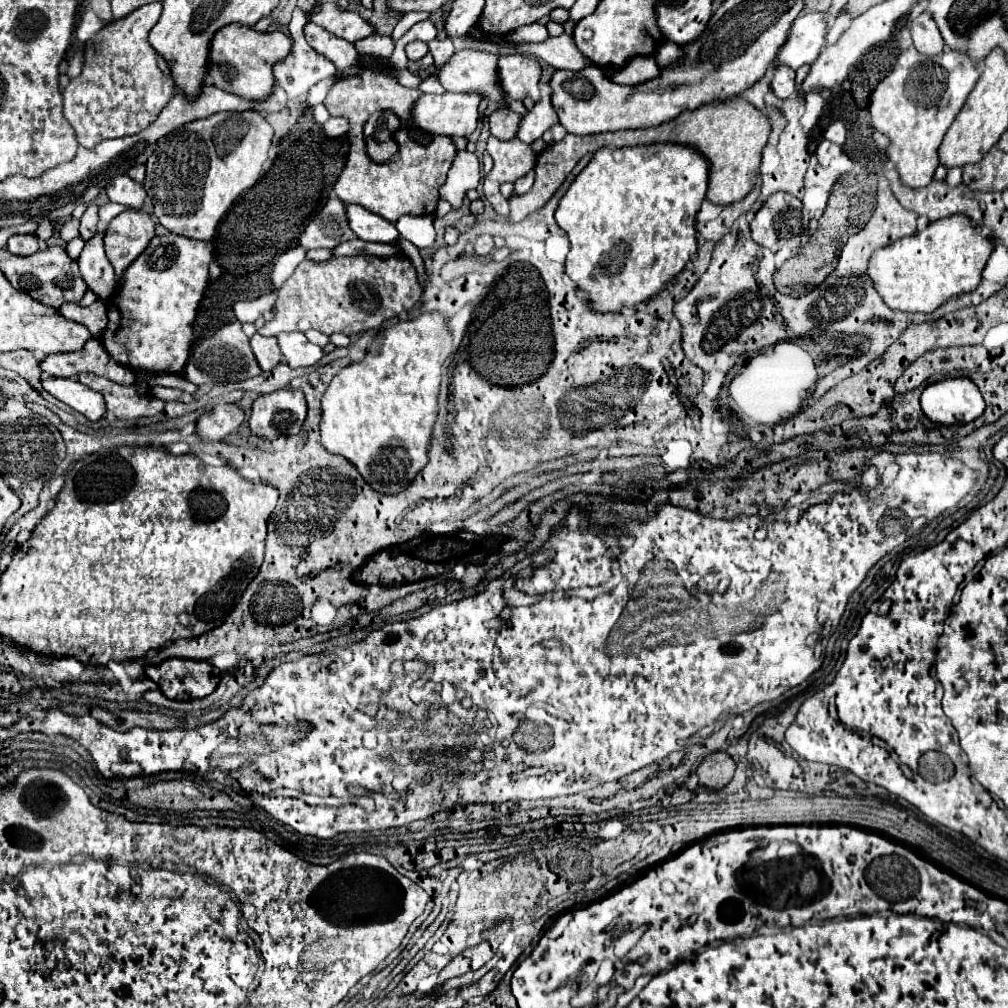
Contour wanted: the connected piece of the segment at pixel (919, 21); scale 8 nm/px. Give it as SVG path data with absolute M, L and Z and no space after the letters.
M922 12L918 18L914 18L910 22L910 32L912 32L914 48L920 54L936 56L936 54L944 52L944 40L940 36L940 30L938 30L934 18L928 12Z

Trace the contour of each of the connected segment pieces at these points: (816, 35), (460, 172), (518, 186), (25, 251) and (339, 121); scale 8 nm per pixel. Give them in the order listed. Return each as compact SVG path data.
M814 12L796 18L794 26L790 28L790 38L786 38L782 50L778 50L778 58L774 58L772 68L790 66L792 70L798 70L804 64L812 64L824 46L824 36L824 14Z
M458 152L454 164L448 172L448 180L440 188L440 198L448 200L452 208L460 208L468 190L476 188L480 182L480 162L474 152Z
M528 172L528 174L524 174L522 178L518 178L518 180L514 182L514 194L512 194L512 196L526 194L526 192L532 188L532 182L534 182L534 172Z
M16 234L8 238L6 250L16 256L32 256L38 250L38 240L34 234Z
M330 118L322 128L328 138L338 138L348 132L348 122L346 122L346 118Z

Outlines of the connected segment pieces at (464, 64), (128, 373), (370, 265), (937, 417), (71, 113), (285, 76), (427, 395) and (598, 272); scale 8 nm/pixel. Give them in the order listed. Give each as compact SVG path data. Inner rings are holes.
M462 50L462 52L456 52L450 62L438 72L438 78L442 82L442 86L448 90L448 92L466 92L466 94L478 94L486 100L491 100L493 102L504 102L508 104L514 112L518 114L526 114L526 108L520 100L510 100L507 96L504 95L500 86L498 78L498 58L500 54L494 54L494 52L486 52L486 50ZM484 76L484 80L482 80Z
M90 338L82 350L66 354L50 354L40 366L46 374L56 378L78 378L78 374L82 372L92 372L120 386L132 386L136 382L136 374L132 370L122 368L120 364L108 358L98 338Z
M360 254L330 258L326 262L304 260L278 290L274 320L266 322L258 334L278 336L280 332L306 332L314 328L322 334L342 332L358 336L378 328L384 320L410 310L420 296L422 288L408 258L376 258Z
M946 378L922 392L922 412L936 424L966 424L982 416L984 398L970 378Z
M160 2L142 6L132 14L116 22L110 22L90 40L90 44L86 44L82 74L70 80L70 84L64 90L64 116L74 128L80 146L94 148L102 140L124 138L124 136L134 136L142 132L146 126L150 126L158 118L158 114L164 110L168 100L174 96L176 90L174 90L174 80L170 76L170 68L166 66L164 58L160 58L152 50L148 42L148 32L158 22L160 10L162 10Z
M296 8L292 20L287 25L290 33L298 33L294 36L294 46L286 56L286 60L274 66L274 76L278 86L282 86L288 98L292 100L308 94L308 90L314 84L338 72L336 66L326 56L318 54L312 46L308 46L308 42L304 40L305 24L306 14L300 8Z
M438 312L422 314L414 320L404 320L392 328L382 330L372 342L362 362L352 362L342 368L330 382L322 396L322 420L320 442L332 452L350 460L364 482L378 494L400 494L416 478L416 474L428 464L428 444L432 438L432 426L438 416L438 390L440 368L450 354L452 336L446 328L446 318Z
M652 144L634 148L600 148L576 176L556 210L558 226L570 238L566 274L588 294L594 312L618 312L624 306L648 302L686 266L696 252L694 220L706 198L708 160L680 144Z

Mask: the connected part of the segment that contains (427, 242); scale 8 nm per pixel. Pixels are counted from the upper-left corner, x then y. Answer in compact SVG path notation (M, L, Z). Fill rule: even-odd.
M402 216L396 228L404 240L410 240L418 248L428 248L434 242L432 216Z

